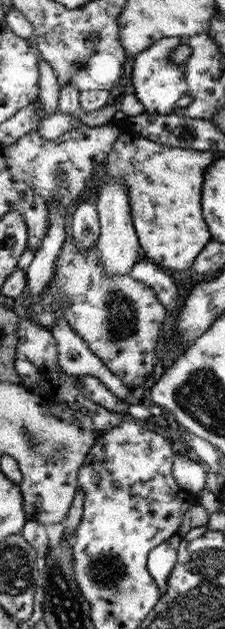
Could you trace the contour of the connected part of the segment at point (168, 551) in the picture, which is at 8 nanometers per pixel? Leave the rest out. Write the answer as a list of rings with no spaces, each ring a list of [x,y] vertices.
[[[179,535],[173,536],[166,542],[152,549],[150,557],[147,559],[147,567],[150,569],[151,575],[155,578],[158,584],[158,591],[161,597],[168,589],[168,575],[174,565],[176,565],[178,557],[178,548],[182,543],[182,538]]]

